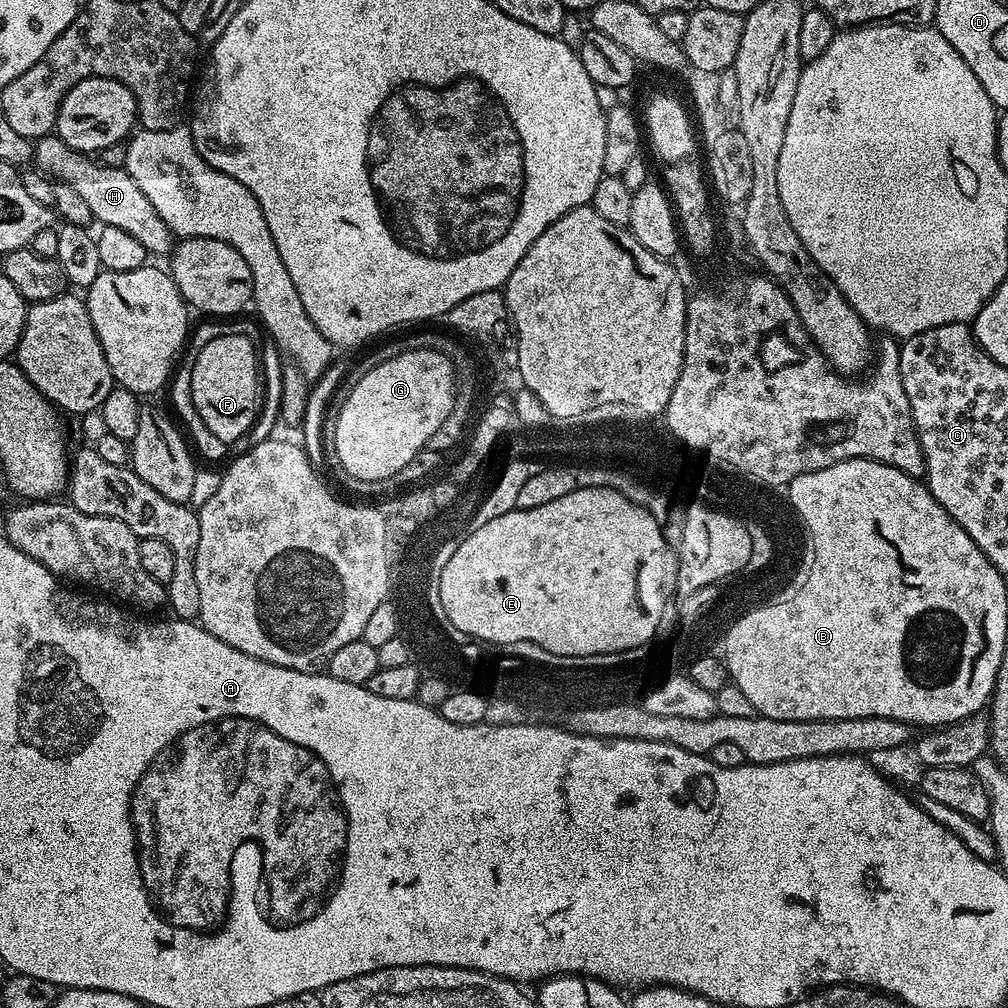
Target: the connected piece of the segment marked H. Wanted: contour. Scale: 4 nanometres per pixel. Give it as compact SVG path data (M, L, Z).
M49 134L41 136L34 144L34 164L39 171L47 174L53 181L69 184L77 194L82 194L86 206L90 206L93 221L103 226L118 226L118 230L126 230L126 234L138 238L142 246L153 257L167 257L174 247L174 233L162 222L162 214L154 210L150 198L138 190L138 182L128 172L127 167L111 168L102 166L91 155L75 152L59 136Z

